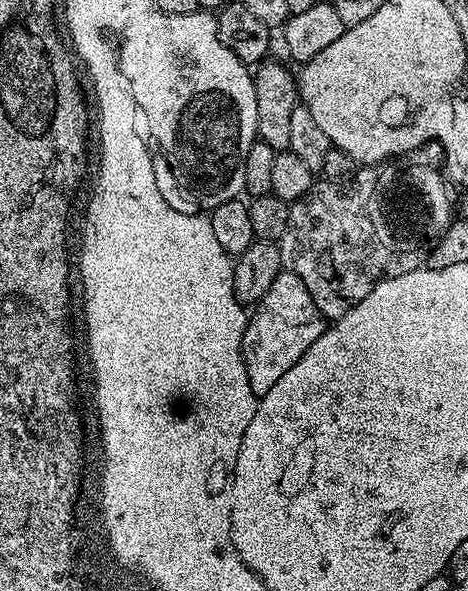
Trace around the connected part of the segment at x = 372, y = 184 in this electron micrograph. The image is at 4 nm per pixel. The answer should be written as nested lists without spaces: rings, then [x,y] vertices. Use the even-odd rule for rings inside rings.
[[[434,142],[423,144],[422,147],[409,153],[405,157],[404,162],[368,164],[359,167],[348,178],[327,179],[323,182],[324,184],[322,182],[315,183],[314,187],[305,196],[301,196],[290,204],[288,226],[286,227],[286,233],[282,235],[280,241],[282,263],[289,271],[296,273],[302,279],[304,286],[308,286],[308,294],[312,294],[312,302],[316,302],[316,306],[322,312],[323,317],[337,318],[348,314],[348,310],[352,310],[354,304],[359,304],[381,280],[389,280],[391,276],[403,276],[409,272],[415,272],[417,268],[425,265],[426,257],[430,255],[430,251],[434,249],[434,244],[444,234],[446,225],[452,219],[452,213],[450,213],[450,192],[446,189],[448,180],[440,171],[443,164],[444,153],[441,147]]]

